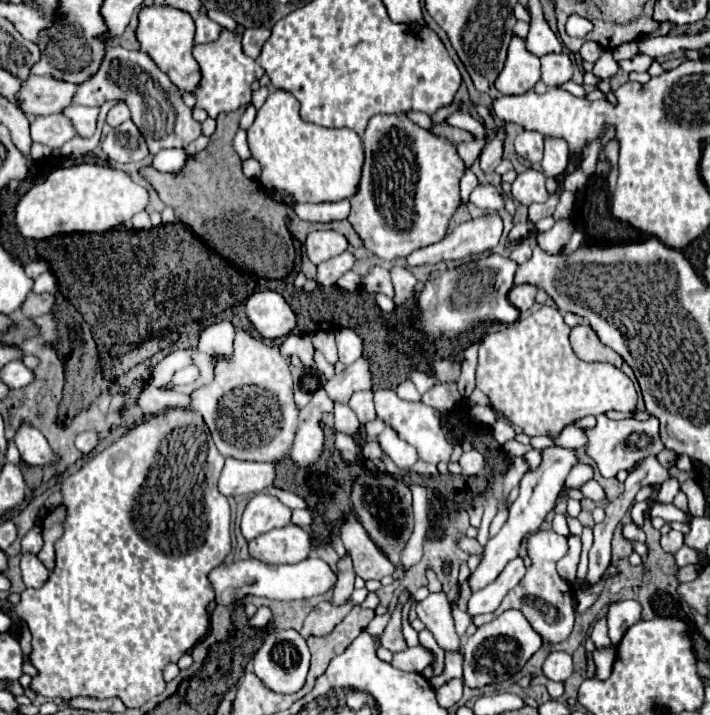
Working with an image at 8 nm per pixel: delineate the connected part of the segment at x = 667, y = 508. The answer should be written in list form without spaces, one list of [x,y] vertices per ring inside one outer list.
[[[654,505],[652,507],[652,517],[662,517],[666,523],[670,521],[682,521],[682,523],[688,523],[692,519],[692,515],[686,515],[682,513],[678,507],[674,505]]]

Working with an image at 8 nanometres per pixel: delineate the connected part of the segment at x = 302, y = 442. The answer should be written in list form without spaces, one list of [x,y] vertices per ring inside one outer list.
[[[320,387],[318,391],[312,393],[310,403],[298,415],[298,431],[290,459],[300,469],[318,463],[324,451],[324,429],[320,425],[324,411],[332,411],[332,401]]]

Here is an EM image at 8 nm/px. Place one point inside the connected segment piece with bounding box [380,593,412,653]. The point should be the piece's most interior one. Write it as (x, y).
(392, 638)

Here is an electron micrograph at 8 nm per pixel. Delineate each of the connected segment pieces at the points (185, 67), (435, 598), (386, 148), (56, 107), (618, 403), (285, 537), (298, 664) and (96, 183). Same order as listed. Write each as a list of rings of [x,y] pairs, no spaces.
[[[152,5],[152,7],[142,7],[138,19],[140,19],[140,25],[138,25],[136,35],[142,49],[154,59],[154,63],[170,77],[170,81],[180,91],[194,93],[196,87],[200,85],[200,65],[192,57],[194,35],[196,35],[196,25],[194,25],[192,15],[174,7]]]
[[[430,593],[424,601],[416,605],[418,619],[434,635],[436,643],[444,651],[460,651],[460,637],[454,631],[454,621],[450,613],[450,603],[444,593]]]
[[[400,113],[400,115],[374,115],[370,119],[370,123],[366,127],[366,133],[364,133],[364,151],[366,151],[366,161],[364,161],[364,167],[362,167],[362,179],[358,183],[356,195],[352,195],[352,199],[350,199],[352,211],[350,211],[350,217],[348,217],[348,221],[352,223],[352,227],[356,229],[356,233],[364,239],[364,247],[370,253],[374,253],[374,255],[392,261],[392,259],[406,259],[412,251],[444,239],[446,227],[448,227],[452,215],[456,213],[456,209],[460,205],[460,187],[458,187],[458,183],[460,183],[460,177],[464,173],[464,163],[460,161],[460,157],[456,153],[456,147],[452,143],[448,143],[444,137],[438,137],[438,135],[434,135],[434,133],[418,127],[406,115]]]
[[[30,75],[22,81],[18,99],[20,109],[30,115],[52,115],[64,111],[76,93],[78,85],[58,81],[52,77]]]
[[[542,305],[526,319],[518,319],[498,333],[488,333],[480,345],[480,361],[476,369],[476,387],[490,397],[494,409],[506,415],[528,437],[548,435],[556,439],[564,427],[580,421],[586,415],[600,415],[610,409],[634,411],[638,393],[630,377],[610,363],[586,363],[578,359],[570,347],[571,328],[564,323],[560,311],[550,305]]]
[[[292,523],[252,539],[248,547],[250,555],[262,563],[298,563],[314,549],[312,535]]]
[[[294,629],[270,631],[262,647],[254,655],[254,673],[276,693],[296,693],[298,689],[302,689],[306,681],[308,665],[310,665],[310,651],[306,639]]]
[[[70,165],[70,167],[58,167],[54,169],[46,181],[34,185],[16,205],[16,227],[18,231],[28,239],[46,239],[58,233],[104,233],[116,225],[124,225],[130,221],[136,213],[144,211],[148,207],[150,195],[148,191],[134,183],[122,169],[112,169],[106,165]]]

